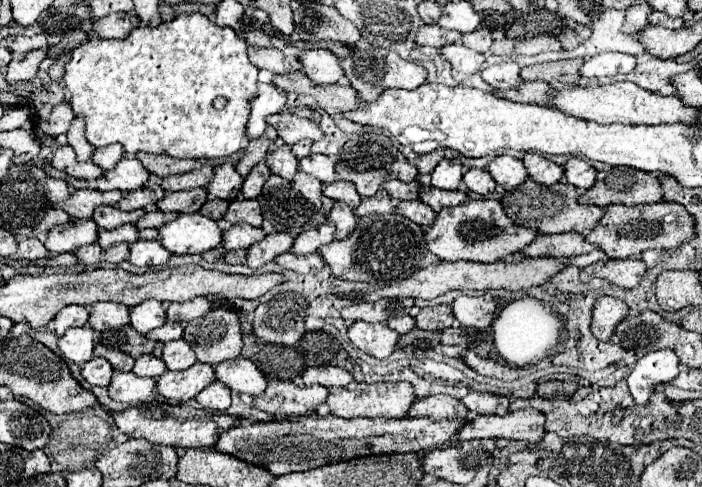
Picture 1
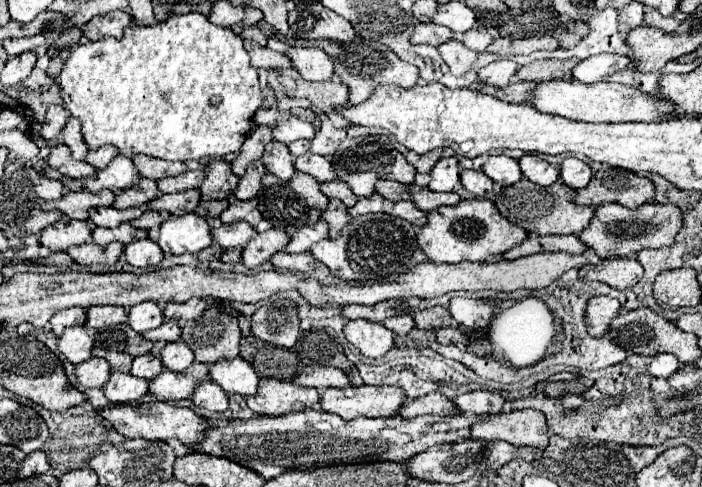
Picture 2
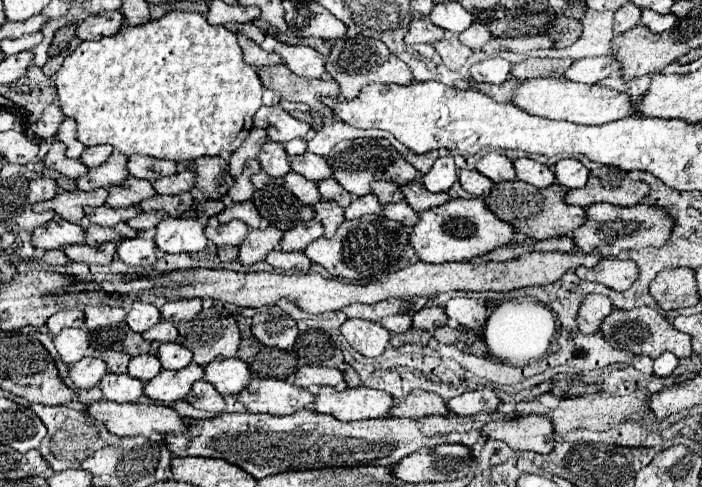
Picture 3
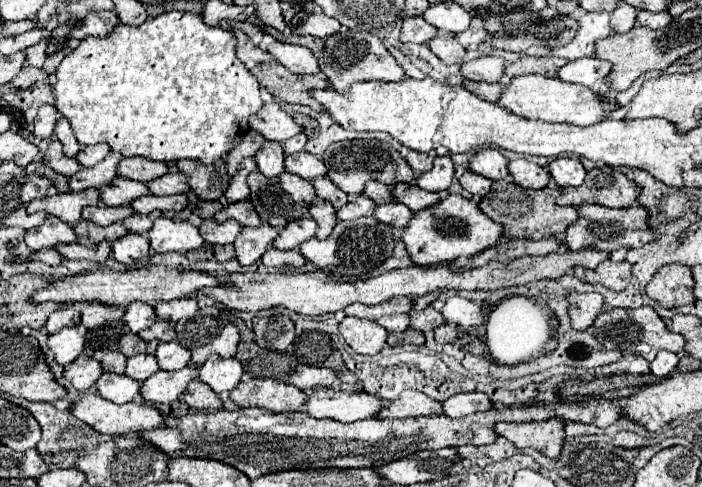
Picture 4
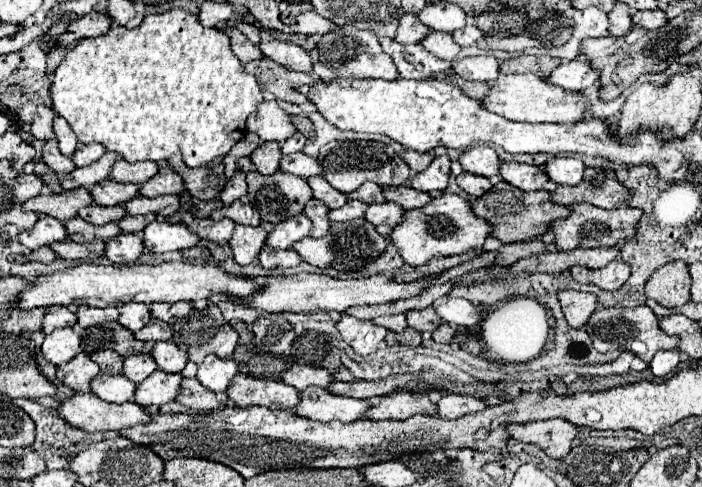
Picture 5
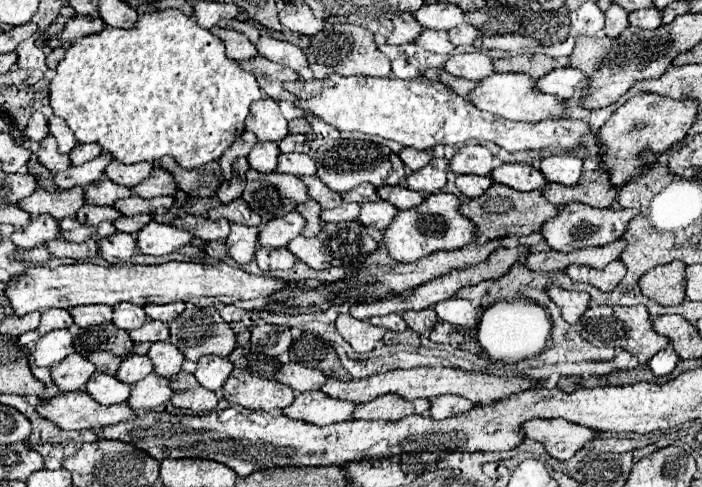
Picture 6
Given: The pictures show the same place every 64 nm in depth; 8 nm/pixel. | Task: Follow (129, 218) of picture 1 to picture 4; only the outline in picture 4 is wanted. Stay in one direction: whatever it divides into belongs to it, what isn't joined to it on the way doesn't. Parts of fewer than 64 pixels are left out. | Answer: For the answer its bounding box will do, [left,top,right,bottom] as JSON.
[82,206,134,226]

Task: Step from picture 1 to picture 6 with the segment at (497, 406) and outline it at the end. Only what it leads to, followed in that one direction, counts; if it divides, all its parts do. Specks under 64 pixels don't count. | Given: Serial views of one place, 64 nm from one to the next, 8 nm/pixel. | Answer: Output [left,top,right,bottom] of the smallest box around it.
[430,394,474,420]

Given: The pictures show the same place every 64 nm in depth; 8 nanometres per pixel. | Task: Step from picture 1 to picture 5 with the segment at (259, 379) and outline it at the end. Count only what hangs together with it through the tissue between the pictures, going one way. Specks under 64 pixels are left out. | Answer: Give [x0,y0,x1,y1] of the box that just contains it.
[196,354,238,392]

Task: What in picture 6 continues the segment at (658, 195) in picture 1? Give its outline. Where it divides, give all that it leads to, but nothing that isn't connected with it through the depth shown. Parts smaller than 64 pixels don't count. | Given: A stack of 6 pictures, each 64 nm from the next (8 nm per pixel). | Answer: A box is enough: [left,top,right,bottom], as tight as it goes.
[542,170,618,208]

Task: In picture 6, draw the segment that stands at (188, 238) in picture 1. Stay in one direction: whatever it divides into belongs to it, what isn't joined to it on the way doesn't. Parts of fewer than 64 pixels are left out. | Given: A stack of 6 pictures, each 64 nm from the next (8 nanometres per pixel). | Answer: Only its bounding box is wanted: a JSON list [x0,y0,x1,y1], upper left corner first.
[136,222,192,256]

